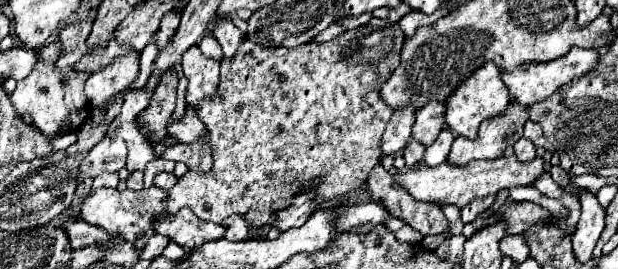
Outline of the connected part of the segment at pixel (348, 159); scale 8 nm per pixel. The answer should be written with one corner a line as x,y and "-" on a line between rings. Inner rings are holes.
371,18
369,24
357,30
347,30
331,42
311,42
299,48
265,50
255,42
243,40
233,58
221,60
221,82
217,94
203,100
197,108
197,116
211,136
215,158
213,170
209,174
187,172
169,192
157,186
139,192
129,188
123,192
113,188
93,190
81,204
81,218
109,234
121,234
135,246
135,250
141,252
153,234
153,220
163,214
175,214
185,206
189,206
201,220
219,224
231,214
239,214
245,218
249,228
257,228
269,220
273,208
287,208
293,198
305,190
319,188
323,206
349,198
367,184
371,168
383,158
381,136
393,108
381,100
381,86
399,66
403,42
405,34
399,24
379,18
-
319,176
323,176
323,182
313,186
313,178

